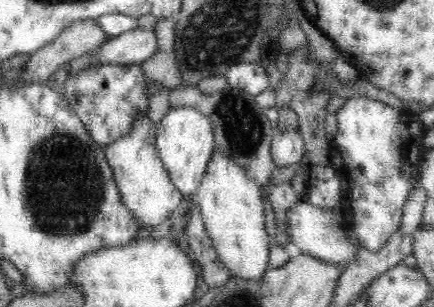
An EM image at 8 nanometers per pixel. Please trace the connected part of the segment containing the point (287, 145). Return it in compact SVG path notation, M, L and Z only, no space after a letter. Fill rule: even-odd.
M286 130L271 141L271 156L277 167L294 165L305 155L305 143L299 130Z

